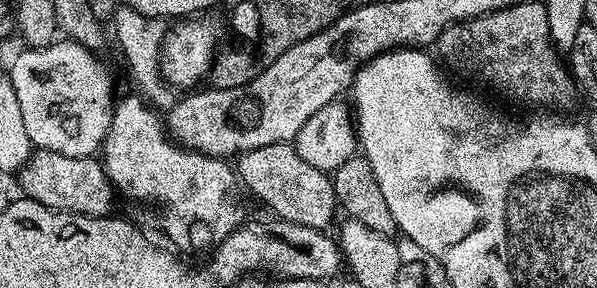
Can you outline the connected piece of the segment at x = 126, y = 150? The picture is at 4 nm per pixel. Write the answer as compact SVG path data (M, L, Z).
M136 93L129 94L125 99L118 101L113 107L113 119L109 125L109 131L103 143L103 165L105 167L105 175L109 177L109 181L113 183L114 191L117 191L125 198L130 198L133 202L142 202L143 205L149 206L149 214L153 217L153 222L178 246L181 250L206 250L212 251L221 245L223 240L227 240L227 236L231 236L233 232L240 229L243 225L241 219L241 210L237 207L237 202L233 198L229 198L233 194L233 178L235 182L235 170L226 159L212 158L206 154L200 154L194 150L188 150L186 146L180 146L178 142L173 141L172 137L167 133L166 123L163 121L162 115L154 110L148 102L142 100Z

